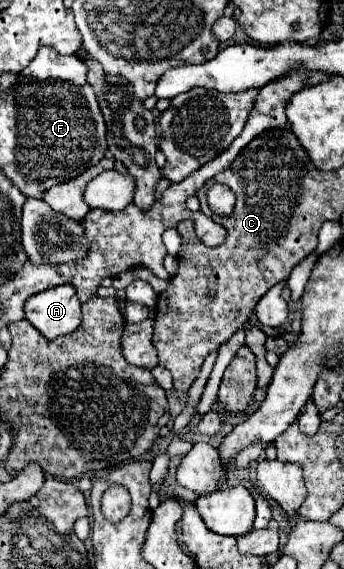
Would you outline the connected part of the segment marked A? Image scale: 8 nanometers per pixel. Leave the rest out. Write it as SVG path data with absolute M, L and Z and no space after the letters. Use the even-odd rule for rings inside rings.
M60 285L32 295L24 303L24 317L50 341L72 333L82 321L74 287Z

